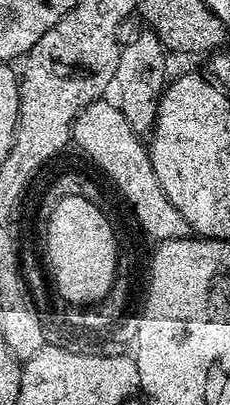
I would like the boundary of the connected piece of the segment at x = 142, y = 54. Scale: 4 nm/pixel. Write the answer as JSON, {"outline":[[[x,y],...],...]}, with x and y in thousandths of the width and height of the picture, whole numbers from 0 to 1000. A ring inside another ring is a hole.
{"outline":[[[622,72],[522,123],[522,146],[496,195],[500,222],[517,230],[509,259],[530,269],[565,319],[630,333],[665,316],[678,294],[691,237],[704,235],[726,185],[726,123],[709,104],[652,72]]]}

